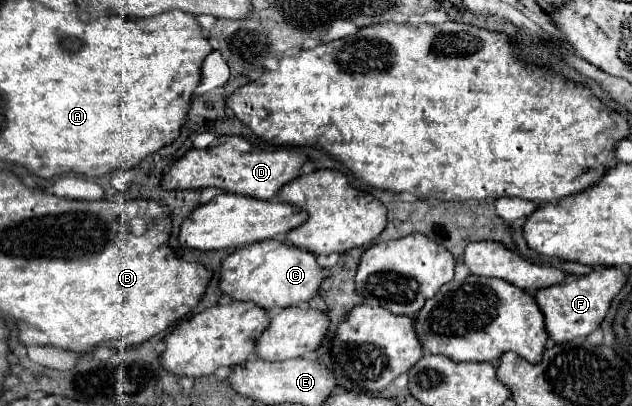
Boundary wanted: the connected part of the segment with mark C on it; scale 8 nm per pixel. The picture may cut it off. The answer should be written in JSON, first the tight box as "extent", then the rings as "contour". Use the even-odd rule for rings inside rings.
{"extent":[219,239,323,313],"contour":[[[271,239],[241,247],[227,255],[221,263],[219,291],[233,301],[253,301],[267,313],[273,313],[309,301],[317,295],[321,281],[323,269],[319,267],[315,255],[307,255],[307,251],[297,247],[289,247],[281,239]]]}

